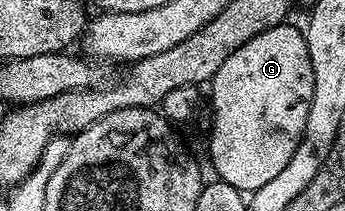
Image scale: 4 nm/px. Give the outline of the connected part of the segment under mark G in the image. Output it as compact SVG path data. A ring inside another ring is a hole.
M284 22L249 38L245 46L233 50L229 58L221 62L221 70L217 70L214 80L210 81L210 88L211 108L215 111L215 117L211 120L211 164L215 167L214 175L220 180L229 182L229 186L237 186L237 190L241 190L244 194L253 193L261 186L265 186L265 182L273 179L286 166L289 158L293 158L293 150L297 150L301 142L301 134L305 130L305 118L309 118L309 102L313 102L313 62L309 58L306 35L300 29L298 32L291 22Z

